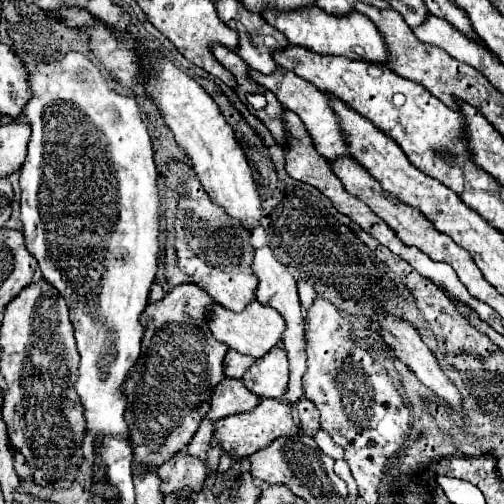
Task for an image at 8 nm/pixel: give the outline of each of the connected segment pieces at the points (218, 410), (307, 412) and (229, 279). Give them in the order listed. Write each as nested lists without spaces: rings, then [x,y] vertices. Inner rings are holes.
[[[224,377],[220,381],[220,385],[216,385],[216,389],[214,389],[208,415],[222,419],[228,415],[250,411],[258,403],[260,403],[260,397],[256,397],[252,391],[248,391],[242,379]]]
[[[300,399],[300,403],[296,405],[296,411],[298,411],[300,425],[304,427],[304,433],[310,437],[316,435],[320,429],[320,423],[318,423],[318,413],[316,413],[314,405],[308,399]]]
[[[196,177],[192,181],[188,181],[186,195],[178,203],[174,227],[176,227],[176,253],[178,253],[180,269],[186,275],[190,275],[190,279],[196,285],[202,285],[202,289],[222,307],[226,307],[230,311],[244,311],[256,299],[256,277],[250,271],[252,253],[254,253],[254,247],[250,245],[250,233],[242,225],[236,225],[224,213],[224,209],[220,209],[218,205],[214,205],[210,201],[208,193],[204,191],[204,187],[200,185],[200,181]]]

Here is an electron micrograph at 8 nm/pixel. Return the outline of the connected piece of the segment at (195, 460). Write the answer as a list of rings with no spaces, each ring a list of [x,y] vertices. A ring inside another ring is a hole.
[[[174,455],[164,465],[158,467],[162,477],[162,493],[168,495],[174,489],[180,489],[184,485],[196,485],[196,489],[202,489],[204,479],[208,477],[208,465],[200,457],[188,457],[188,455]]]

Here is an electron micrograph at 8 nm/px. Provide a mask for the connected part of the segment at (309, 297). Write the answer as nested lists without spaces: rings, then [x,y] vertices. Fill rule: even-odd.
[[[303,280],[297,281],[298,294],[301,302],[301,308],[303,310],[304,316],[306,309],[310,308],[310,305],[314,302],[316,297],[316,292],[313,287]]]

